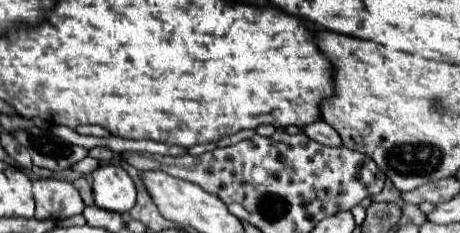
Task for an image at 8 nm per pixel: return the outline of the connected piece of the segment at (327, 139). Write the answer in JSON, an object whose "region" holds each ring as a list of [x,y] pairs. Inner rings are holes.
{"region":[[[313,121],[305,127],[301,127],[301,131],[309,139],[315,139],[317,143],[323,143],[323,145],[329,145],[329,147],[339,147],[341,145],[341,139],[339,139],[337,131],[333,127],[327,127],[327,123],[323,123],[323,121]]]}

